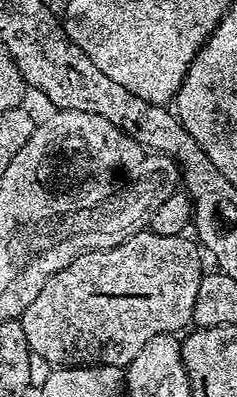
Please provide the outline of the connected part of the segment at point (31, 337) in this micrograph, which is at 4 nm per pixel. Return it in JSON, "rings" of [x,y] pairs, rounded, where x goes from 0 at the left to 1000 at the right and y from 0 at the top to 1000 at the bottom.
{"rings":[[[608,577],[489,622],[426,627],[422,632],[367,632],[359,640],[325,645],[304,662],[274,678],[245,683],[236,693],[211,693],[190,708],[173,738],[156,738],[156,748],[139,748],[139,758],[89,796],[105,854],[135,897],[152,907],[186,904],[198,914],[232,914],[215,919],[236,927],[414,919],[422,924],[532,929],[561,909],[561,899],[578,899],[578,889],[595,889],[595,879],[612,879],[612,869],[629,869],[629,859],[646,859],[646,849],[755,839],[772,821],[793,821],[806,814],[814,758],[831,758],[831,718],[848,718],[865,690],[865,675],[857,675],[861,645],[848,640],[844,615],[819,599],[806,599],[810,605],[789,599],[785,589],[667,592],[629,577]]]}

